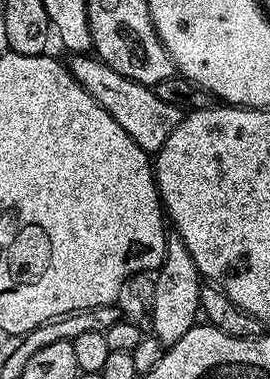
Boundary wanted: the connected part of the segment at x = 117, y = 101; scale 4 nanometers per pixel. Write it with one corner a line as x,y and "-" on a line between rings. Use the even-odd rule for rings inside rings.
75,55
70,60
69,68
73,79
77,79
77,83
81,83
81,87
85,87
85,91
89,91
89,95
93,95
93,99
97,99
97,103
105,107
105,111
109,111
109,115
113,115
121,127
125,127
125,131
129,131
129,139
133,139
148,155
158,153
165,139
169,139
181,120
180,109
169,103
161,103
154,88
117,75
113,67
94,55

